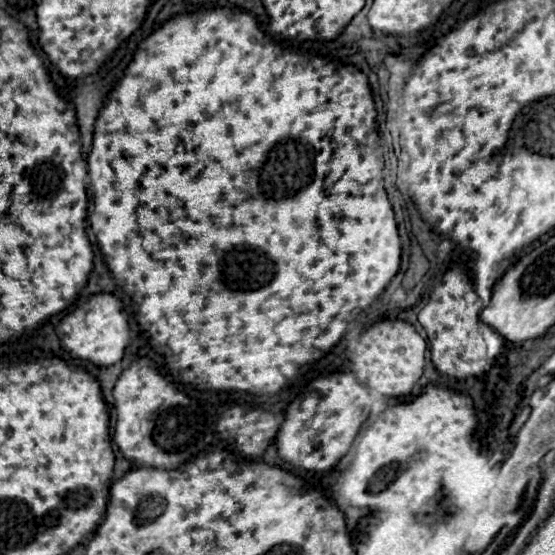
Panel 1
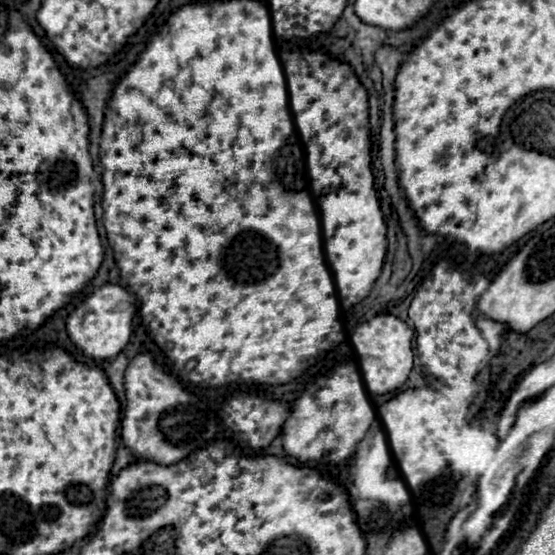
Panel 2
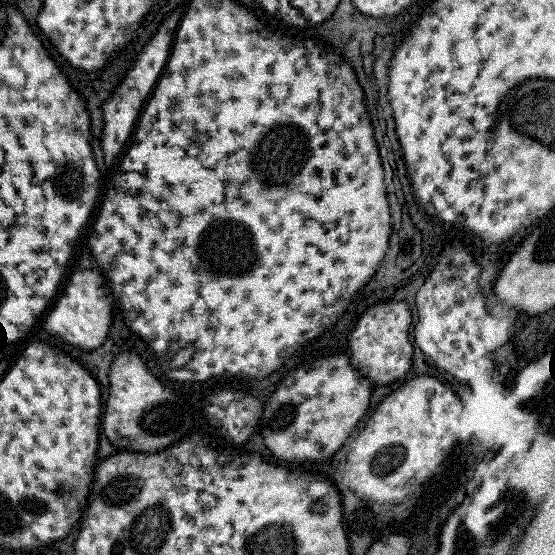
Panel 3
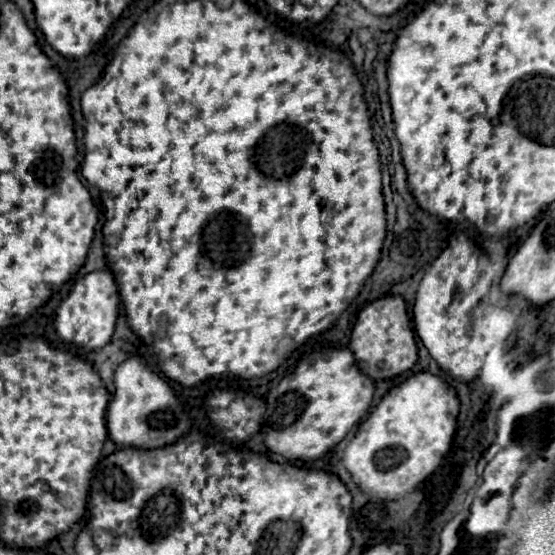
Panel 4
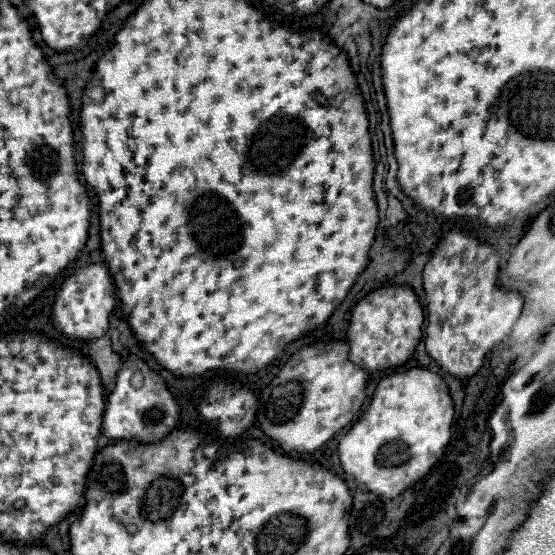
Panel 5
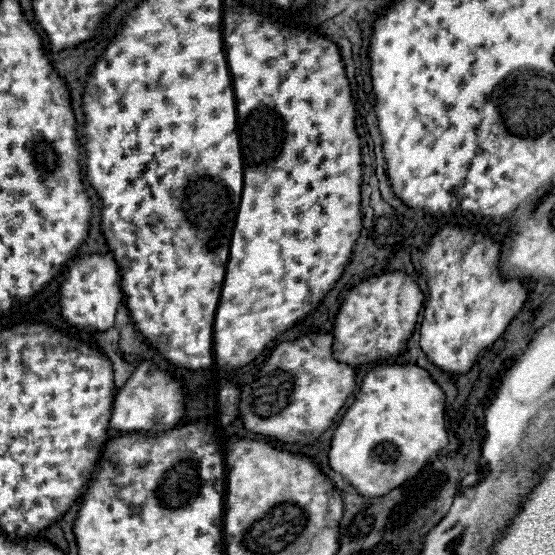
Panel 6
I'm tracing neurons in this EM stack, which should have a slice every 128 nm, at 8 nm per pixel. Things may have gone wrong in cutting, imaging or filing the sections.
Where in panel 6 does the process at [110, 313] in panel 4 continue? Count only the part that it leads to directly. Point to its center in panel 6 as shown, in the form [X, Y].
[92, 293]

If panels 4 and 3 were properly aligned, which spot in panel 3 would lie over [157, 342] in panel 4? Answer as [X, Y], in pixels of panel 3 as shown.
[149, 338]

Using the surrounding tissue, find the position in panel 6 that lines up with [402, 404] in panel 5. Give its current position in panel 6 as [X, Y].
[394, 404]

